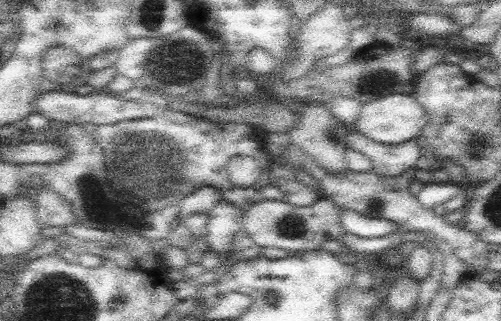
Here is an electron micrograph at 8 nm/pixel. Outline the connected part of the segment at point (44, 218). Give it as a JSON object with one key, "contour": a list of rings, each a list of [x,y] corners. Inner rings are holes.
{"contour":[[[37,183],[37,223],[41,229],[45,227],[71,227],[71,225],[79,225],[77,215],[73,213],[73,207],[69,201],[65,201],[63,197],[59,197],[57,193],[53,193],[49,187]]]}

